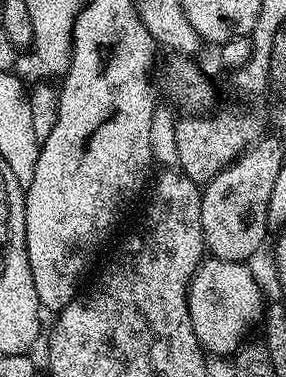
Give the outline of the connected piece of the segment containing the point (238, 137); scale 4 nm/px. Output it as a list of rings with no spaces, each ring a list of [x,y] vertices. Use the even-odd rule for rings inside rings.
[[[224,109],[221,113],[188,115],[177,120],[174,139],[178,142],[179,172],[185,173],[191,181],[207,183],[212,176],[240,156],[248,146],[262,136],[260,121],[244,109]]]

